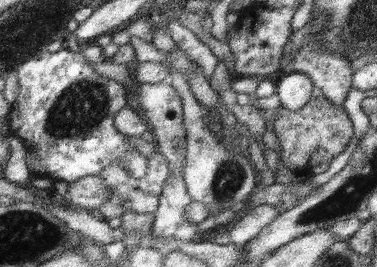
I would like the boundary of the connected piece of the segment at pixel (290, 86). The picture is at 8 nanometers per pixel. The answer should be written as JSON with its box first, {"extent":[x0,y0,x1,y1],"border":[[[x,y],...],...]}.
{"extent":[275,73,315,110],"border":[[[288,73],[283,78],[275,78],[275,81],[280,104],[288,110],[299,110],[312,99],[312,91],[315,87],[306,74]]]}

